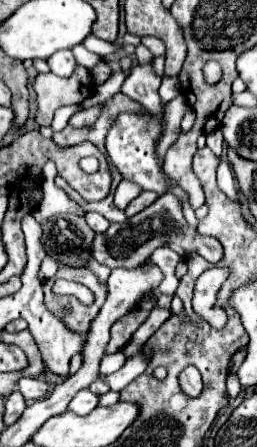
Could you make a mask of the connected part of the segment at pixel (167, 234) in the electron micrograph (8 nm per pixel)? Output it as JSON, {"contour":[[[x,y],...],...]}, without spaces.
{"contour":[[[166,193],[162,197],[156,199],[156,203],[152,203],[150,207],[146,207],[144,211],[140,211],[138,215],[130,217],[126,223],[112,223],[106,231],[106,235],[96,235],[94,245],[92,245],[92,257],[108,267],[124,267],[124,269],[134,269],[140,267],[146,259],[150,259],[152,251],[156,247],[168,245],[172,247],[178,255],[188,255],[188,253],[198,253],[200,255],[200,243],[204,243],[204,259],[210,263],[218,263],[218,249],[222,249],[220,243],[214,245],[206,245],[206,237],[200,239],[200,233],[190,227],[184,219],[182,213],[182,203],[176,195]]]}

